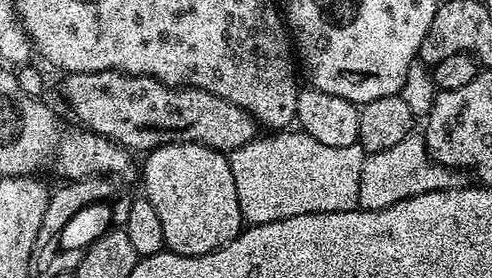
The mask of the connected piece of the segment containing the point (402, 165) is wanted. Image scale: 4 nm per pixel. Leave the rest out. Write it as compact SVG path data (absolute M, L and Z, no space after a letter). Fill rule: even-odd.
M414 133L403 137L391 145L391 149L383 149L366 154L363 161L363 173L359 173L359 201L357 207L363 211L378 211L395 205L395 201L403 201L415 197L419 193L435 193L449 191L452 187L462 186L463 175L460 170L444 167L436 163L425 148L424 138Z

